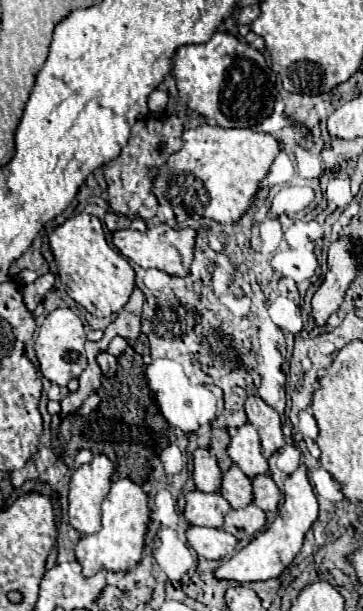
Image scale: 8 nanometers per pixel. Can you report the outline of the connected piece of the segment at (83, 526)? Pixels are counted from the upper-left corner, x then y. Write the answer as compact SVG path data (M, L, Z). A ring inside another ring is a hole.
M98 454L90 464L80 466L70 480L68 520L80 534L100 530L100 502L110 490L114 464Z

